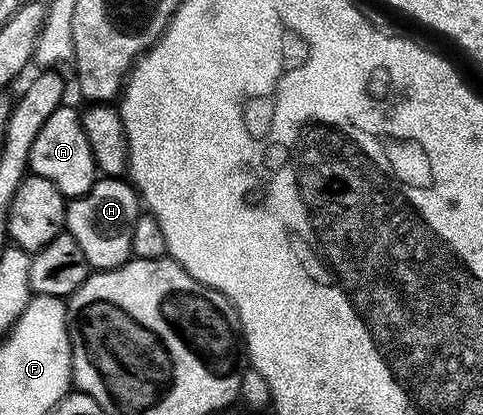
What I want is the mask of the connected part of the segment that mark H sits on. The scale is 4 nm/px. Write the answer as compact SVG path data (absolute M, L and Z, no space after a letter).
M100 177L87 194L68 201L65 230L77 240L81 252L85 252L92 271L115 270L132 257L133 224L137 224L140 213L141 199L130 181Z

